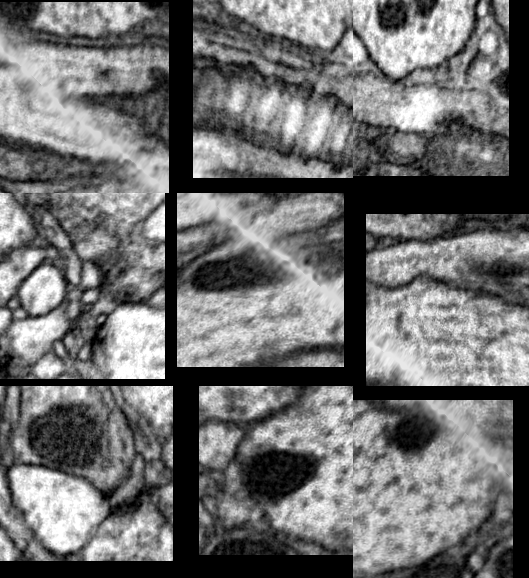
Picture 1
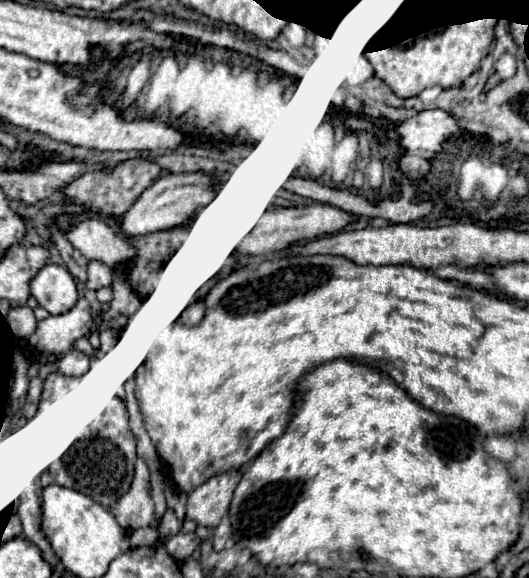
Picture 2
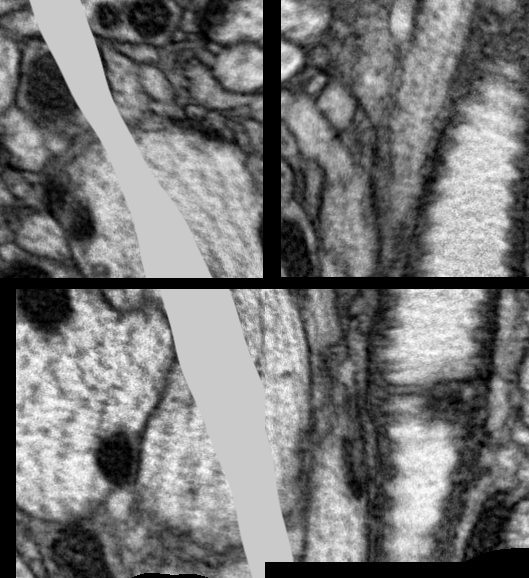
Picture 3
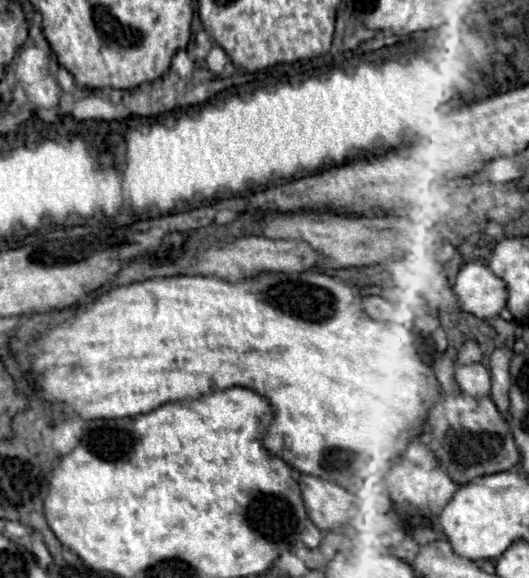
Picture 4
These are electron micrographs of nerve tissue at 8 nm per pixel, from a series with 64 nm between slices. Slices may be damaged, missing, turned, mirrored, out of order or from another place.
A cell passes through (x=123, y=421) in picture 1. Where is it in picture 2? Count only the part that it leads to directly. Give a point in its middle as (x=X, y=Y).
(x=137, y=508)

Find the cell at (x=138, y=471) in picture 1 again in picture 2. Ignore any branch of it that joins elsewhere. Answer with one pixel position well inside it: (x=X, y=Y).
(x=147, y=536)

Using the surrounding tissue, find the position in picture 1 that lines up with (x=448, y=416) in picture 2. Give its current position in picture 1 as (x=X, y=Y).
(x=410, y=409)

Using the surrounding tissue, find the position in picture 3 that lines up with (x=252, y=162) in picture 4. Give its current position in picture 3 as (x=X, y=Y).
(x=440, y=267)

